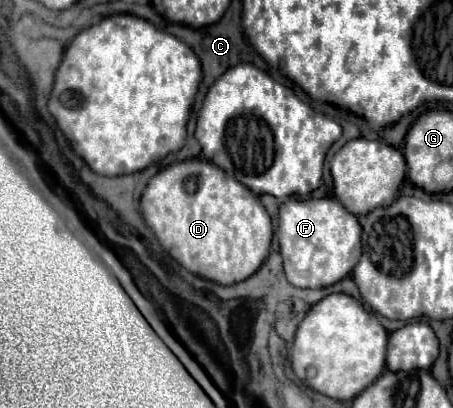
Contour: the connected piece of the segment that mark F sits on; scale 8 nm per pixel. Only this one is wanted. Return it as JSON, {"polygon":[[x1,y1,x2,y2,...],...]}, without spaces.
{"polygon":[[335,197,283,202,277,240,287,280,297,288,333,286,351,274,361,256,361,224]]}

